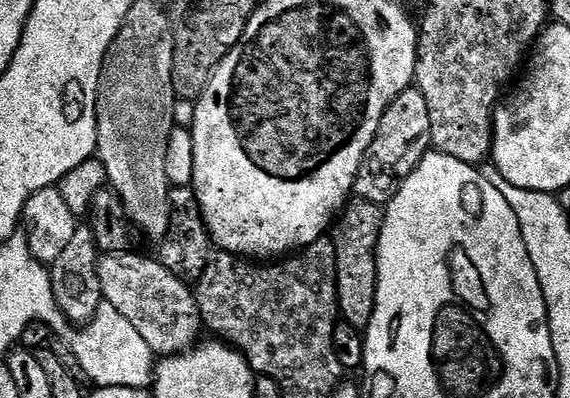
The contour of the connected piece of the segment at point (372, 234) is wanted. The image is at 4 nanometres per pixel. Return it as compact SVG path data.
M352 199L339 213L330 233L337 250L337 298L341 320L365 330L373 318L377 298L377 250L381 238L384 209L378 204Z

